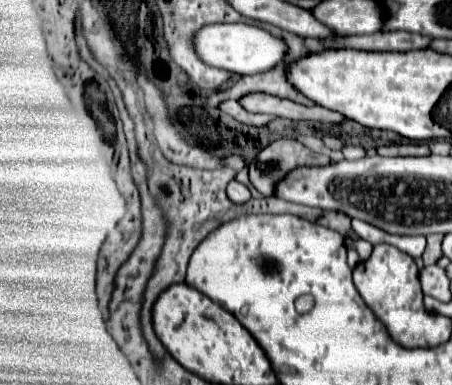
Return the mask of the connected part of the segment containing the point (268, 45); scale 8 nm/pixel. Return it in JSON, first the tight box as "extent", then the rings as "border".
{"extent":[194,23,286,75],"border":[[[216,23],[216,25],[204,25],[194,33],[194,51],[210,67],[226,69],[238,75],[254,75],[282,63],[286,45],[260,27],[244,23]]]}

